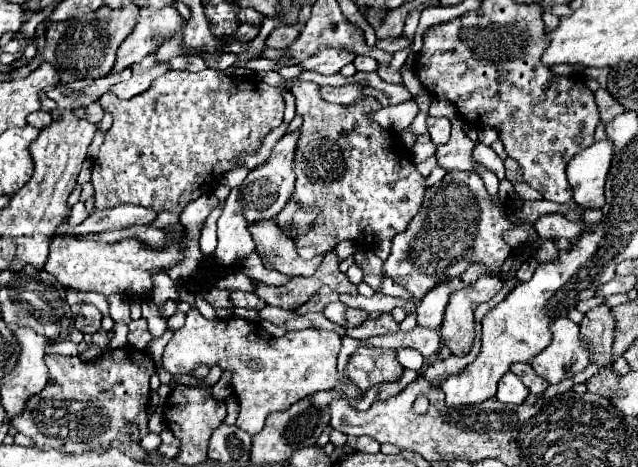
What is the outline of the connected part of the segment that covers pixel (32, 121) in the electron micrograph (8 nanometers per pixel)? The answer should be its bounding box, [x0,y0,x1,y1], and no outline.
[28,110,52,128]

